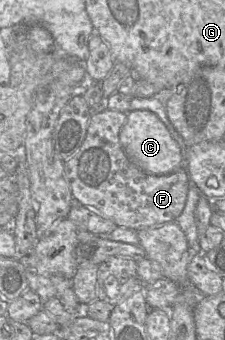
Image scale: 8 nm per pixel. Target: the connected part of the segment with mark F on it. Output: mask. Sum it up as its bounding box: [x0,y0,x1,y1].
[64,108,190,231]

